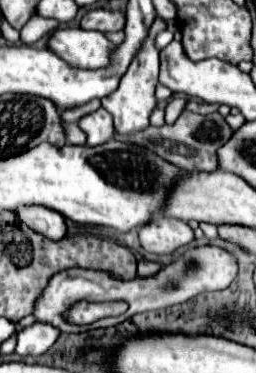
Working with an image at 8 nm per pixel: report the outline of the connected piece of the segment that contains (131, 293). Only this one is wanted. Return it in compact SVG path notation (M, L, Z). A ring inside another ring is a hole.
M196 247L196 249L188 249L182 257L178 257L172 265L164 267L162 271L158 271L152 277L134 277L130 281L118 281L114 279L110 273L106 271L92 271L92 269L70 269L70 271L60 271L58 275L54 275L48 283L48 287L44 289L44 293L40 295L40 299L36 301L36 309L34 315L38 317L38 321L50 323L52 327L60 329L62 333L82 333L84 329L90 327L110 327L116 325L136 313L142 311L152 311L152 309L162 309L162 307L170 307L176 303L184 303L192 297L196 297L198 293L204 291L218 291L218 289L226 289L234 277L236 277L238 265L234 261L234 257L230 253L226 253L224 249L218 247ZM86 299L90 302L102 301L126 301L128 303L128 311L122 317L110 317L110 319L100 319L92 325L86 327L78 327L78 325L70 325L62 319L62 313L74 303Z

